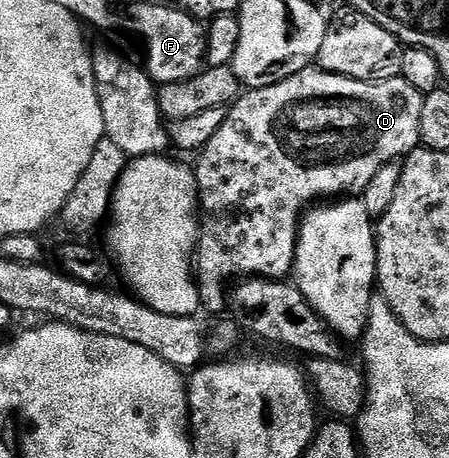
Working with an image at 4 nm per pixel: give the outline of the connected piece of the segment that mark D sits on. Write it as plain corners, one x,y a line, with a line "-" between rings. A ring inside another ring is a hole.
319,67
298,71
290,75
290,79
282,79
282,83
274,83
270,87
241,92
240,96
232,102
226,119
222,127
218,127
214,139
210,139
210,143
206,143
206,147
200,150
198,154
200,162
194,165
196,190
200,192
200,242
196,244
194,273
200,286
201,306
212,313
225,312
226,286
237,279
268,277
271,281
278,281
287,278
293,272
296,263
296,241
300,237
300,223
306,210
325,199
340,199
345,195
363,194
366,183
370,183
370,179
374,179
374,175
378,175
378,171
382,171
386,163
400,161
409,153
413,153
420,145
418,119
422,119
423,102
424,94
410,87
410,83
406,83
406,79
402,76
391,77
385,81
359,81
327,73
325,69

